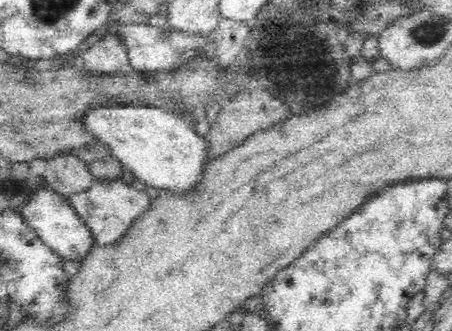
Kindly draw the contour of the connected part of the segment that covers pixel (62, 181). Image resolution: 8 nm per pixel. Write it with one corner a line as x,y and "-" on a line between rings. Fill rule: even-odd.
58,152
48,158
43,175
50,188
61,195
74,194
92,186
95,180
90,163
74,152

